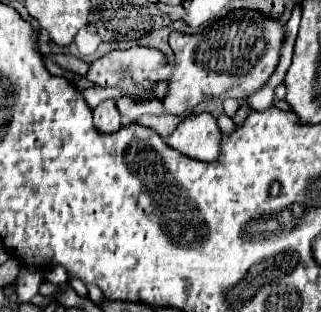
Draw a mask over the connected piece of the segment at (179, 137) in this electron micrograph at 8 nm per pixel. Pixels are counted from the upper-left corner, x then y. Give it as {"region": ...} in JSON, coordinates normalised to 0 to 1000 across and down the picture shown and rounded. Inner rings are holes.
{"region":[[[617,362],[573,381],[517,452],[536,478],[611,516],[660,522],[685,503],[692,433],[654,362]]]}

